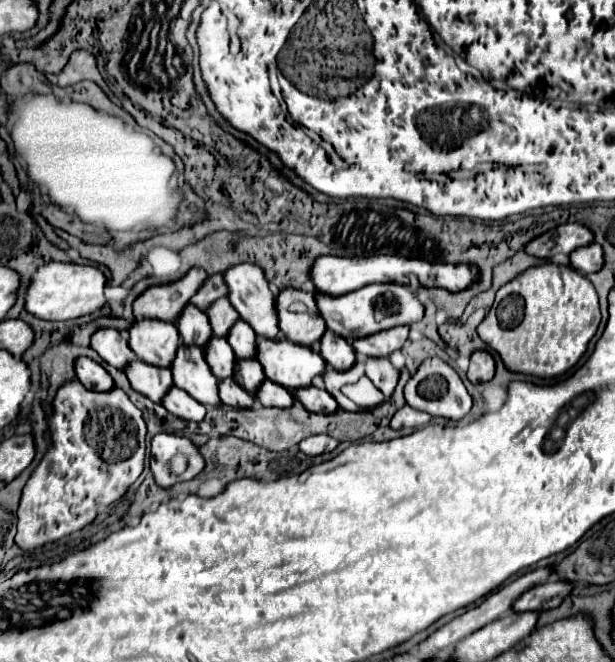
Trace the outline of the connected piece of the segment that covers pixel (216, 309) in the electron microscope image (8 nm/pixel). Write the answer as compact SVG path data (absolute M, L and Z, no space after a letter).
M225 297L213 301L213 303L207 307L205 313L207 313L207 317L209 317L213 335L217 335L217 337L225 337L227 329L231 329L231 325L239 319L239 315L235 313L235 309L231 309L231 303L229 303Z

